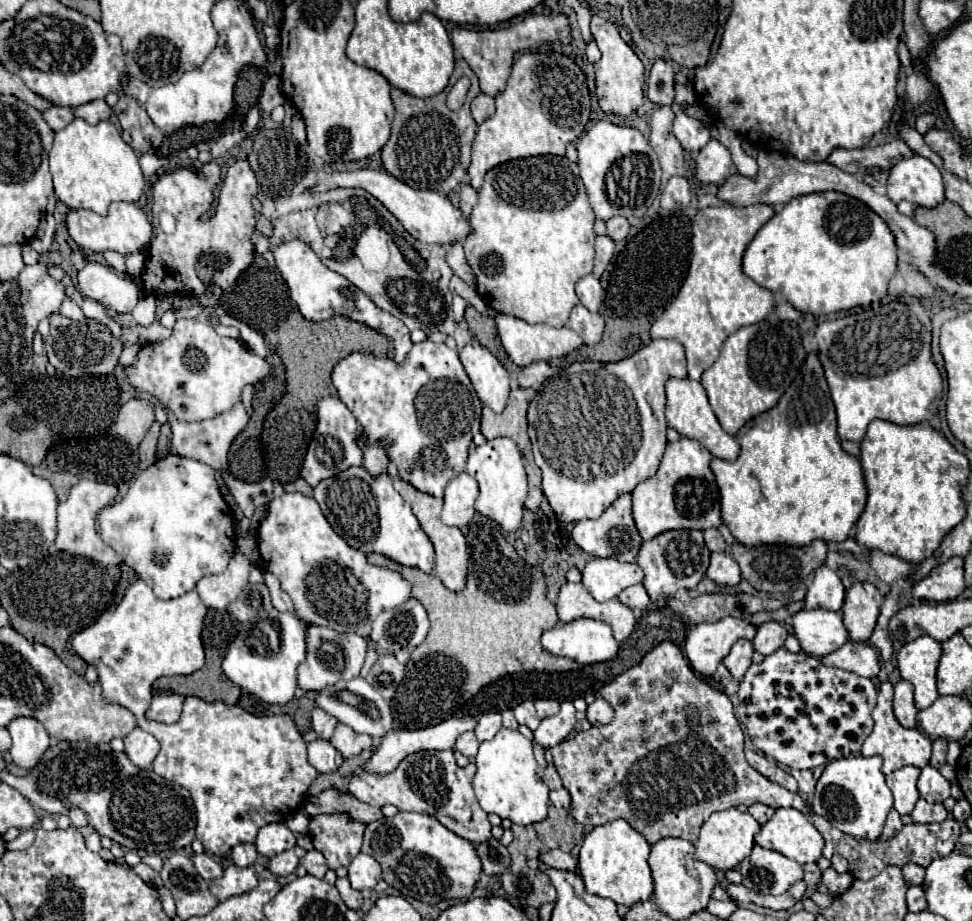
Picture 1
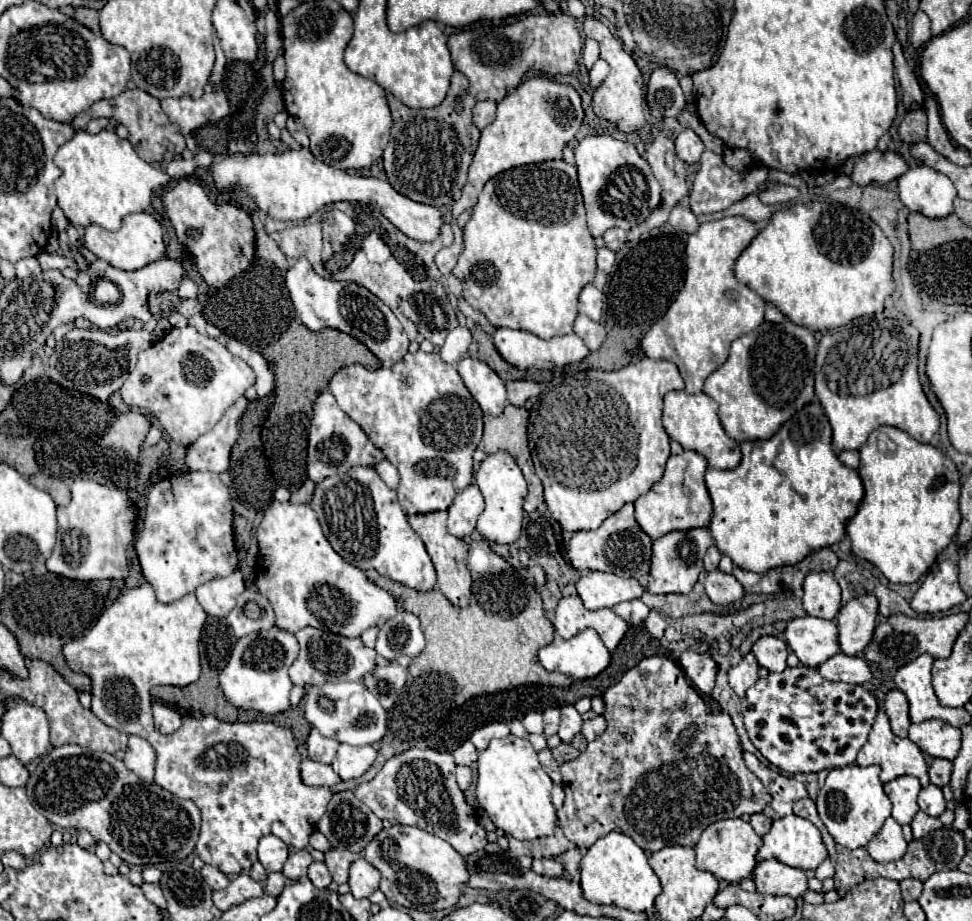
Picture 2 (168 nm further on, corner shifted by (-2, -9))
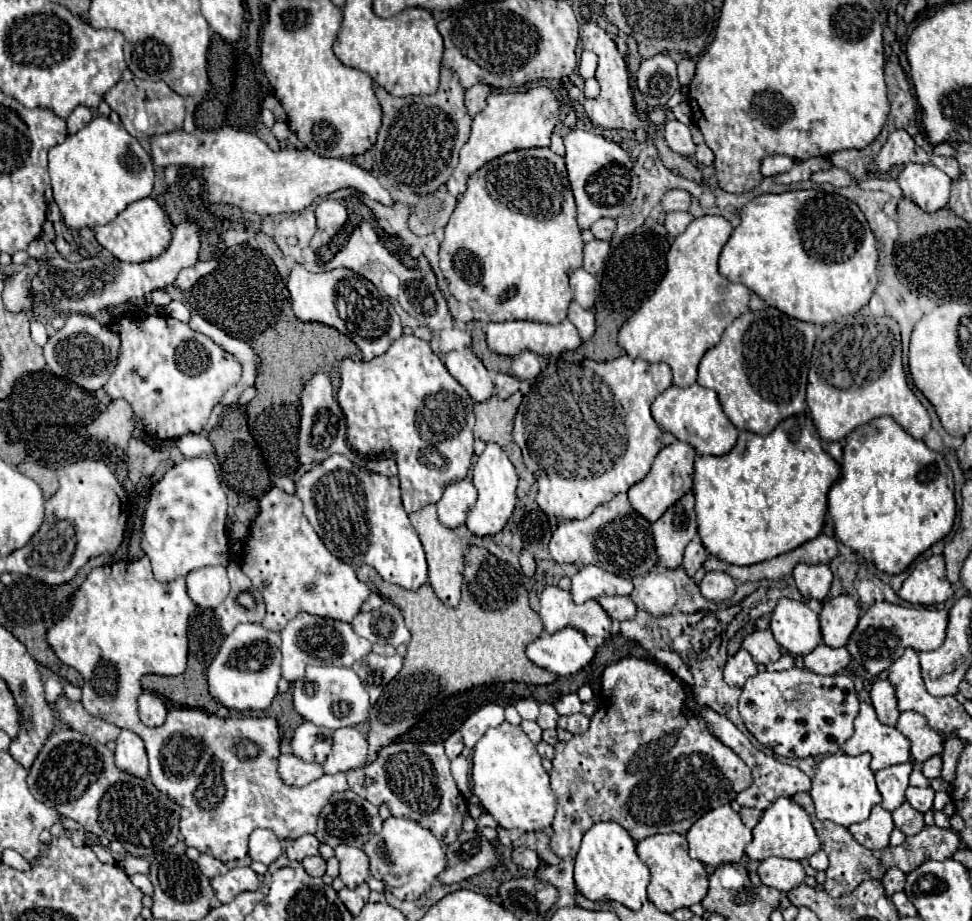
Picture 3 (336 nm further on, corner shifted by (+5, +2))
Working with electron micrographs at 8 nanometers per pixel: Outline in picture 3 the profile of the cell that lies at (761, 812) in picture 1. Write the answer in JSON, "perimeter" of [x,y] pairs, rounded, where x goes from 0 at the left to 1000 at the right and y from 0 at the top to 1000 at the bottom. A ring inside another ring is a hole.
{"perimeter":[[[765,876],[765,878],[761,878],[761,887],[763,887],[763,891],[765,891],[765,896],[767,896],[770,900],[776,900],[776,898],[778,898],[778,894],[782,891],[782,887],[784,887],[784,881]]]}

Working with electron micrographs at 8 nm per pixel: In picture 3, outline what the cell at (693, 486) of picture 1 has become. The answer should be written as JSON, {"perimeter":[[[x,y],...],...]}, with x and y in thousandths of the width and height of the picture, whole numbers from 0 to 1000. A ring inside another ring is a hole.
{"perimeter":[[[693,479],[691,483],[683,485],[673,503],[671,503],[671,509],[669,514],[654,527],[648,529],[646,533],[646,542],[648,542],[648,548],[658,555],[658,559],[663,559],[669,568],[673,568],[675,564],[681,561],[681,557],[691,548],[695,546],[695,542],[700,542],[704,535],[708,535],[712,531],[712,518],[714,518],[714,488],[708,483],[708,481],[702,481],[702,479]]]}

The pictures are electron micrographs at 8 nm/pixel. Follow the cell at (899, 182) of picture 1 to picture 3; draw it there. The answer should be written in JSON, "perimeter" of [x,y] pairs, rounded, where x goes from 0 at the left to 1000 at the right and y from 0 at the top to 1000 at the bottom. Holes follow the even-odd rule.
{"perimeter":[[[934,177],[928,183],[924,199],[928,203],[930,214],[938,216],[953,231],[961,231],[973,225],[979,194],[965,181]]]}

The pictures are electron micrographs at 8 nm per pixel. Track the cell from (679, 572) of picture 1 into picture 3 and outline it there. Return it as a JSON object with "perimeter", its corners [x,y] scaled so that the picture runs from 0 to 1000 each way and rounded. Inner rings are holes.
{"perimeter":[[[714,535],[702,537],[687,555],[671,568],[671,579],[675,585],[675,598],[679,603],[679,613],[700,616],[706,592],[716,583],[716,557],[714,557]]]}

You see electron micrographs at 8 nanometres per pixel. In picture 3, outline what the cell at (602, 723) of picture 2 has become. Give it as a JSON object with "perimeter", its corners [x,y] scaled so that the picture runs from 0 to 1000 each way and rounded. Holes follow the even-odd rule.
{"perimeter":[[[588,774],[588,776],[576,779],[574,789],[593,798],[593,796],[601,796],[605,792],[605,785],[607,785],[607,781],[601,774]]]}

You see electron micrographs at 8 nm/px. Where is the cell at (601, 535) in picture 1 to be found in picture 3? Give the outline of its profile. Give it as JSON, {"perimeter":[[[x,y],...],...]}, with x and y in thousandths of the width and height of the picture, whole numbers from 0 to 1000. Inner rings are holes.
{"perimeter":[[[644,535],[634,537],[630,544],[615,548],[609,559],[599,566],[580,566],[568,579],[566,603],[572,611],[591,613],[615,613],[626,622],[640,624],[642,629],[652,629],[665,624],[677,611],[673,583],[669,568],[650,553]]]}

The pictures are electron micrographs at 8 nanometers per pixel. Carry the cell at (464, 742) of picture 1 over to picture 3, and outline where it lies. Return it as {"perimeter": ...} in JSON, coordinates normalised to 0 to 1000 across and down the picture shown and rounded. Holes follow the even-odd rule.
{"perimeter":[[[467,794],[459,805],[457,805],[457,811],[459,811],[459,820],[463,822],[463,824],[467,824],[467,822],[471,822],[473,818],[475,818],[475,813],[477,813],[477,807],[475,807],[475,798],[471,796],[471,794]]]}

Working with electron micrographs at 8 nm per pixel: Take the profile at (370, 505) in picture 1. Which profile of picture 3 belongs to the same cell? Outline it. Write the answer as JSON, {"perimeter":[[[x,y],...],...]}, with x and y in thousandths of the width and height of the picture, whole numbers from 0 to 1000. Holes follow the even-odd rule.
{"perimeter":[[[340,494],[335,501],[327,503],[323,509],[311,516],[311,520],[305,524],[305,540],[311,544],[313,559],[317,561],[335,596],[350,609],[362,616],[381,613],[395,631],[422,642],[428,642],[440,631],[440,616],[434,590],[420,564],[420,557],[414,550],[412,531],[405,529],[399,518],[374,511],[360,503],[354,494]]]}

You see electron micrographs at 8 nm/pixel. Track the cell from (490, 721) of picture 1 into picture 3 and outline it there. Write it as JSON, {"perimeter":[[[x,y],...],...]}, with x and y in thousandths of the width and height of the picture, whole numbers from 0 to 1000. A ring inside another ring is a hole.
{"perimeter":[[[502,763],[502,765],[492,768],[473,789],[473,796],[477,800],[477,809],[481,813],[486,813],[502,792],[512,789],[516,783],[519,783],[519,770],[514,765]]]}

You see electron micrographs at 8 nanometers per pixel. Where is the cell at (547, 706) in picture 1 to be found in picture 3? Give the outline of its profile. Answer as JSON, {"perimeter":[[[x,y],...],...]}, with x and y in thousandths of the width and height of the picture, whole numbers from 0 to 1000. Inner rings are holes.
{"perimeter":[[[558,763],[556,765],[556,776],[553,776],[553,787],[558,789],[558,792],[572,792],[572,785],[574,785],[574,774],[572,774],[572,770],[570,770],[570,765],[566,765],[566,763]]]}

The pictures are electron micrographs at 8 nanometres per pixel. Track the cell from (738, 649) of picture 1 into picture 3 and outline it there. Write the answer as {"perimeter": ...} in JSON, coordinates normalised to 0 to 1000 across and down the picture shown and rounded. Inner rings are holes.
{"perimeter":[[[761,705],[755,713],[749,716],[747,724],[745,724],[745,739],[753,746],[763,746],[767,742],[770,735],[778,733],[778,720],[774,718],[772,709],[767,705]]]}

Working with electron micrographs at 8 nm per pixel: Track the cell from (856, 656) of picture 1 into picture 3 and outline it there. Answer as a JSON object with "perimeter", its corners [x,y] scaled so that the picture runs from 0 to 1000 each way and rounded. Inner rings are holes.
{"perimeter":[[[844,698],[837,707],[827,713],[827,724],[842,733],[860,733],[874,720],[874,711],[870,702],[852,702]]]}

